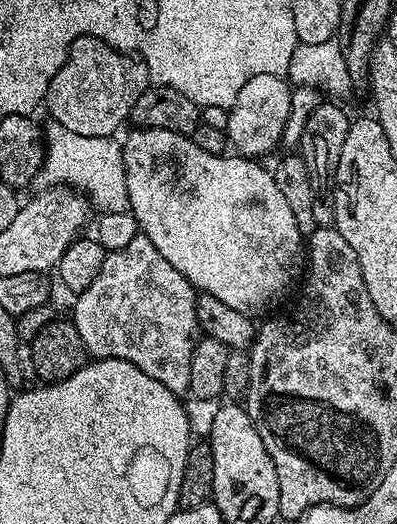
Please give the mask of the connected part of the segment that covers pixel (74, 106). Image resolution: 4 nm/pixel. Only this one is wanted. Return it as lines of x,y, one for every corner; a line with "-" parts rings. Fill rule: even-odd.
79,37
70,47
66,63
62,63
54,79
50,79
46,110
51,120
66,127
66,131
74,131
74,135
111,137
119,134
120,124
131,118
138,95
150,88
146,63
139,56
128,55
97,37

